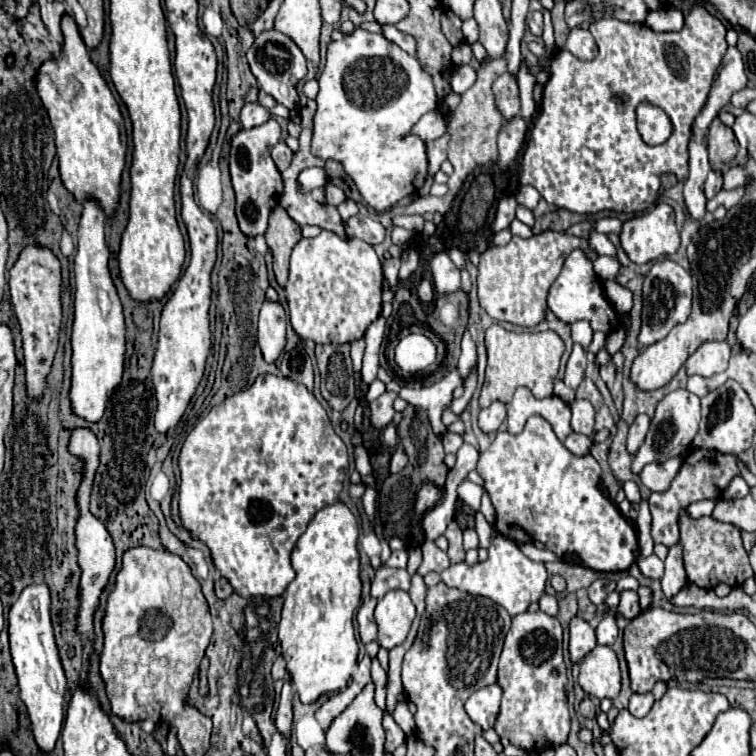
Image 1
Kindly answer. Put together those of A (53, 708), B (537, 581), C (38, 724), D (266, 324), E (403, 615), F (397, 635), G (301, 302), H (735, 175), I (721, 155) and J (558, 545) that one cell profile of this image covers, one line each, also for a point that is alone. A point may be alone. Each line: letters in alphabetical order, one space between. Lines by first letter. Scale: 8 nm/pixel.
A C
B
D
E F
G
H
I
J

